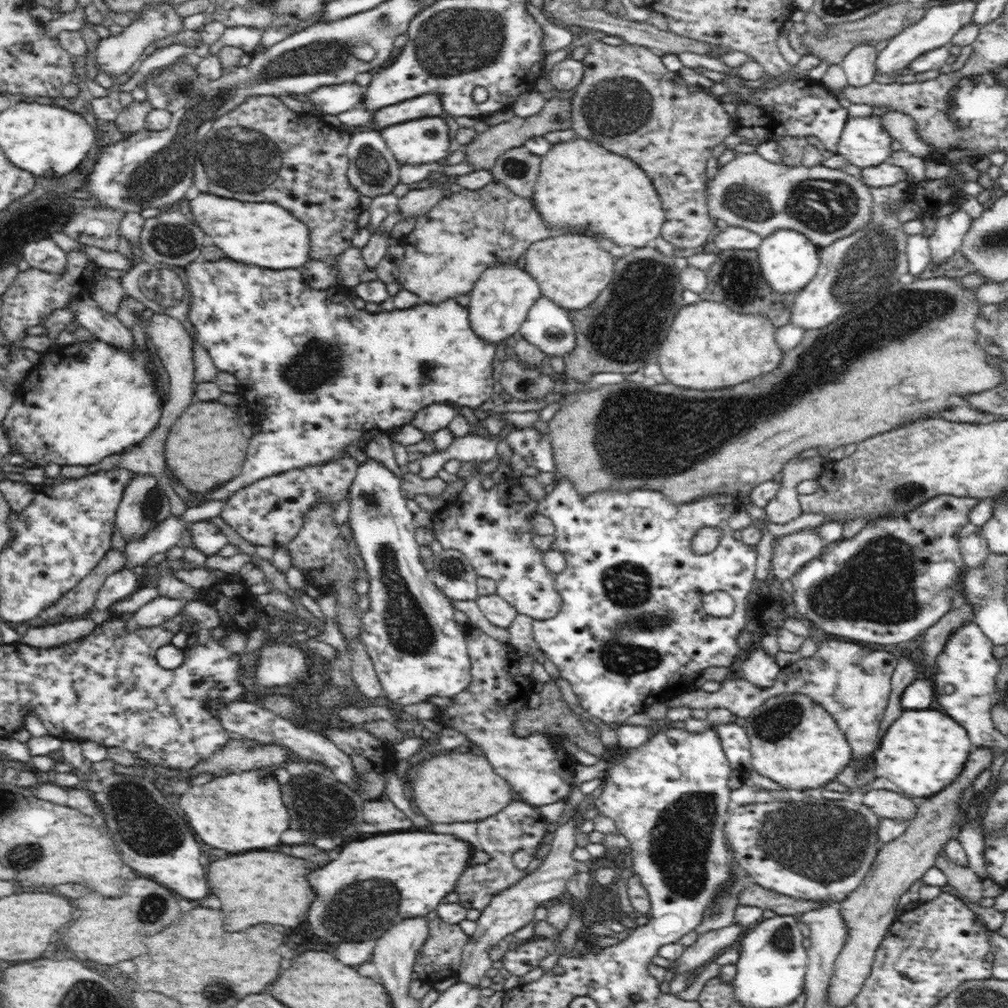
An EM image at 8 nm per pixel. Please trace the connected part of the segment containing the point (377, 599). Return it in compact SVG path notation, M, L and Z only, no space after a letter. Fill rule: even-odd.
M367 459L360 465L354 482L350 486L349 513L352 538L358 548L358 556L369 574L370 597L366 618L362 620L362 642L366 642L366 652L373 662L375 673L382 685L383 696L396 704L408 706L426 702L430 696L452 697L470 686L471 664L467 651L466 627L454 619L451 602L429 578L429 571L421 561L420 545L414 539L413 514L406 508L400 490L400 480L388 468L374 459Z

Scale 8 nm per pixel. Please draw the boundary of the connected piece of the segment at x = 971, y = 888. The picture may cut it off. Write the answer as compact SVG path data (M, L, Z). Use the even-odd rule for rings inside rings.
M940 851L935 860L935 867L941 870L947 878L947 882L952 885L963 896L972 901L978 901L984 897L983 880L968 866L960 866L945 851Z

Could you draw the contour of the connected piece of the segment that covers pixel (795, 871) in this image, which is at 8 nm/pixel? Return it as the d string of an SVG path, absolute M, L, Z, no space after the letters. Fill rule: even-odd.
M858 798L737 804L730 805L727 813L724 827L727 849L733 850L737 863L751 876L752 882L796 901L814 901L818 906L837 905L857 889L882 846L877 833L880 818Z

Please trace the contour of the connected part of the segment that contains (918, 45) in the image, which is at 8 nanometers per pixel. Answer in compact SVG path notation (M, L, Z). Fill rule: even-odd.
M964 1L948 4L946 7L934 6L927 9L922 19L914 25L906 27L902 32L896 34L895 38L880 46L879 54L875 60L875 69L892 76L894 72L907 68L914 59L923 56L926 52L949 46L958 30L971 22L976 6L977 2Z

